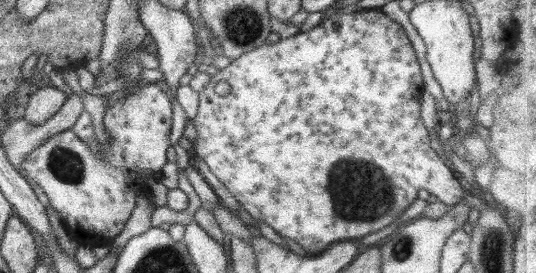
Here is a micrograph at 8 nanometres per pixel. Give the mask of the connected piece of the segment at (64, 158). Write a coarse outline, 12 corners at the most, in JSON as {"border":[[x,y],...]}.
{"border":[[172,97],[112,101],[94,151],[70,128],[24,157],[80,246],[110,244],[168,162]]}

